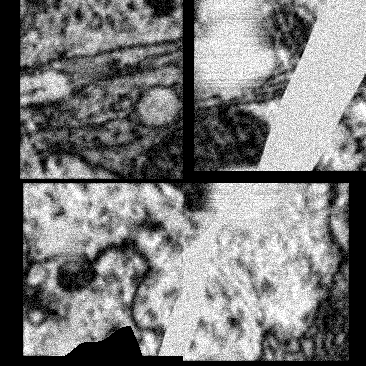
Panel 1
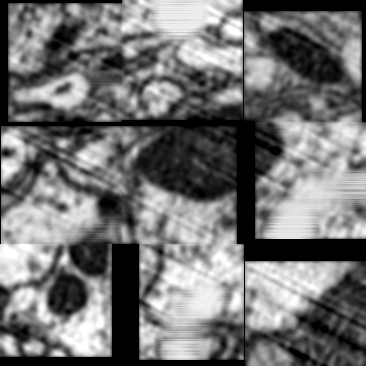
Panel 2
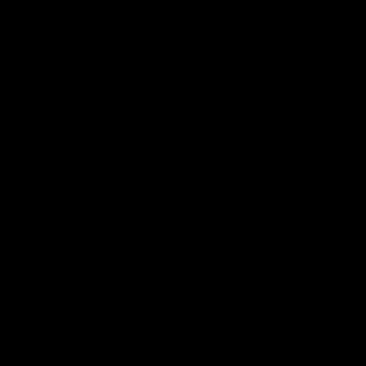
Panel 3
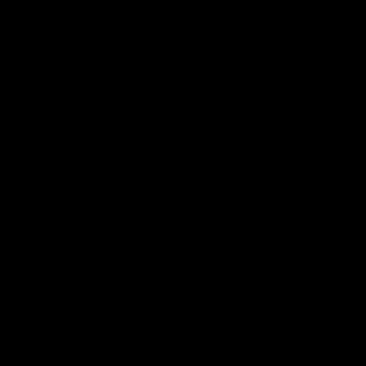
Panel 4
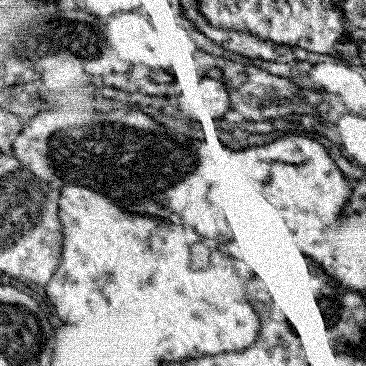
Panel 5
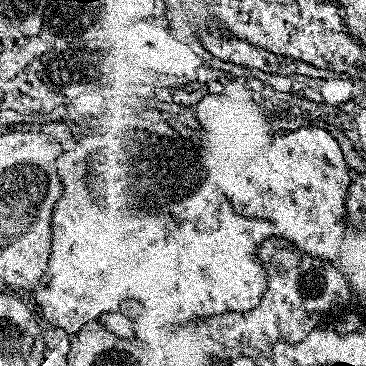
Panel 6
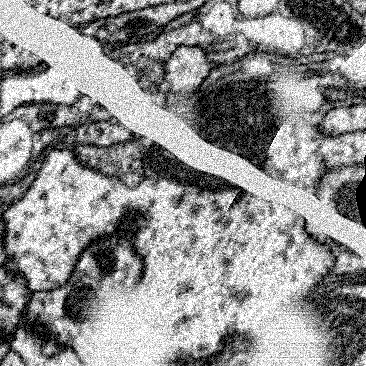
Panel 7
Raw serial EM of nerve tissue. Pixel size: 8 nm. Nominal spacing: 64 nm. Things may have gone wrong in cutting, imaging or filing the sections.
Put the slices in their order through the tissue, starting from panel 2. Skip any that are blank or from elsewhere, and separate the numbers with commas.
2, 7, 1, 5, 6

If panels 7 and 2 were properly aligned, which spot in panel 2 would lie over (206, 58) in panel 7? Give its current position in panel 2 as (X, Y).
(174, 91)

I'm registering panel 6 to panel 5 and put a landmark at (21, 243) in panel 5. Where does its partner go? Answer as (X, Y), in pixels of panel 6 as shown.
(8, 250)

